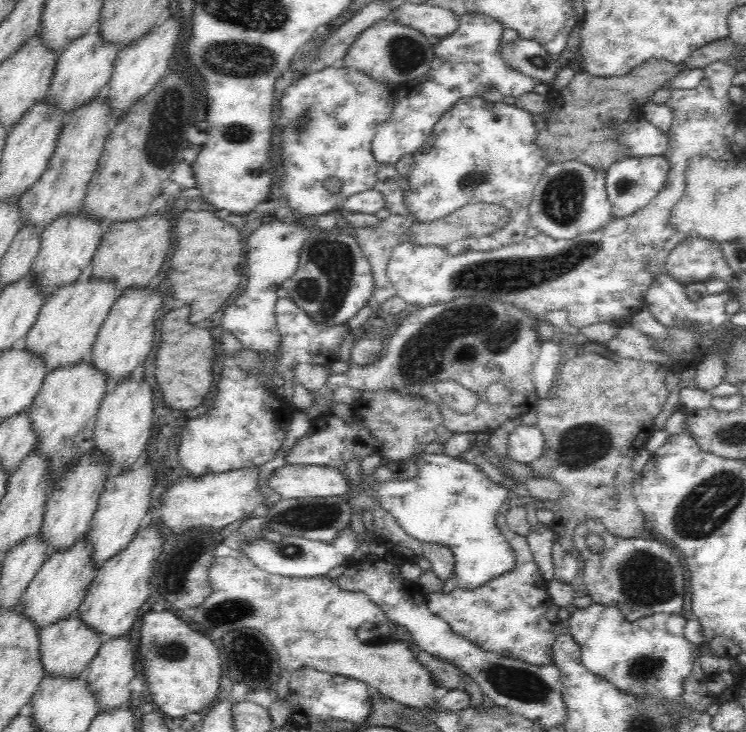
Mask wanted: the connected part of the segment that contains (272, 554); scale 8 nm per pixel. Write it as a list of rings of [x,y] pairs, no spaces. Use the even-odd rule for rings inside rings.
[[[348,527],[334,542],[316,542],[298,535],[283,535],[280,543],[276,543],[260,536],[251,541],[250,539],[240,541],[237,548],[254,566],[265,570],[268,574],[288,578],[318,578],[326,576],[326,573],[334,566],[353,562],[352,554],[357,550],[357,546],[354,532]]]

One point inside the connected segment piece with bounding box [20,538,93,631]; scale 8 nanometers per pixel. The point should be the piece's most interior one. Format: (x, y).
(62, 582)

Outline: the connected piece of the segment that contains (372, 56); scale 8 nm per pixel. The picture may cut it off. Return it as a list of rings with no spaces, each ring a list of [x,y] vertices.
[[[388,17],[374,22],[358,34],[355,41],[346,49],[340,67],[357,70],[372,78],[377,84],[386,84],[393,88],[400,82],[416,80],[428,74],[432,61],[432,40],[415,30],[400,26]]]

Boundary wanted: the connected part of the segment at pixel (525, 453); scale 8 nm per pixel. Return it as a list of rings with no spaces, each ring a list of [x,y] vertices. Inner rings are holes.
[[[522,422],[508,433],[507,456],[510,461],[530,464],[542,456],[543,442],[542,433],[534,425]]]

